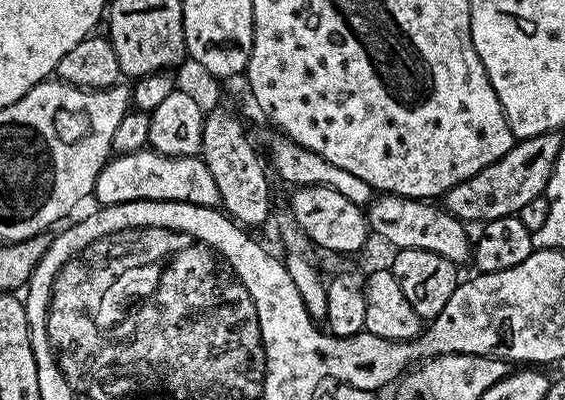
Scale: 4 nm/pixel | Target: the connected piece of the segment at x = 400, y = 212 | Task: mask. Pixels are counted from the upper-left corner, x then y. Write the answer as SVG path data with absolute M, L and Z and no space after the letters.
M382 194L370 202L366 210L366 222L370 225L375 235L386 238L395 251L423 250L424 252L436 252L436 256L444 256L444 260L452 260L455 264L469 263L472 258L472 234L469 234L467 223L461 222L454 214L441 205L421 198L401 198L399 194Z

